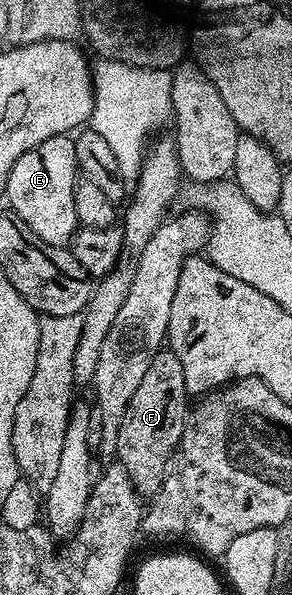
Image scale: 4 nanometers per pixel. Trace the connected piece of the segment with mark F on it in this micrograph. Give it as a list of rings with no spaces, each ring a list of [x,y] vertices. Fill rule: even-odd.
[[[170,349],[159,351],[145,372],[141,385],[137,385],[137,393],[133,393],[133,401],[129,401],[125,417],[121,417],[121,429],[117,429],[117,445],[113,452],[141,497],[150,497],[161,489],[164,477],[169,474],[167,462],[174,451],[176,454],[180,450],[188,414],[189,396],[181,361],[177,361]]]

